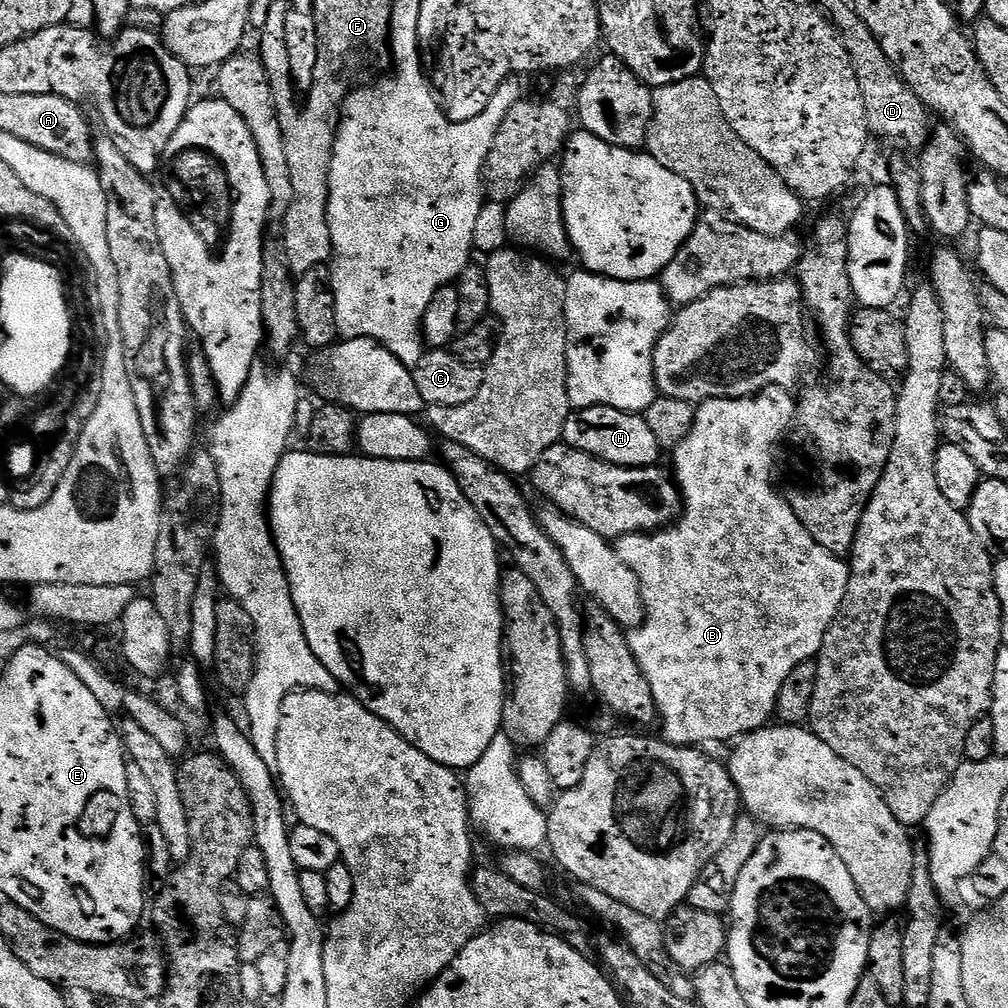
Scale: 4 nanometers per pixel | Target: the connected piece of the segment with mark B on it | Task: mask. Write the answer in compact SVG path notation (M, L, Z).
M771 387L765 388L763 392L757 392L754 396L744 396L741 400L700 401L696 409L696 421L690 430L690 434L686 434L686 438L682 438L682 442L678 442L678 446L671 449L670 452L670 456L672 456L670 468L674 473L676 483L680 485L680 498L682 501L680 519L675 524L660 529L659 532L632 532L628 536L621 536L619 540L615 541L614 547L618 558L622 558L622 562L626 562L630 566L630 570L634 570L634 574L638 578L640 589L644 595L644 623L638 628L631 629L630 635L628 636L628 645L638 662L638 666L642 666L642 672L646 674L646 680L650 682L650 690L654 694L654 702L656 703L658 724L659 727L664 727L662 736L669 744L675 744L677 746L704 746L707 740L729 740L729 742L732 742L749 732L755 732L757 728L765 727L773 719L776 711L778 690L782 690L782 682L786 682L786 674L790 674L790 670L794 670L794 666L798 666L810 658L819 657L820 647L824 645L824 636L828 632L828 627L836 621L837 616L840 615L840 608L844 605L844 596L848 593L849 565L841 557L835 556L833 552L826 550L822 546L818 546L818 542L814 542L810 530L806 530L806 526L802 526L798 514L794 514L794 510L788 505L787 500L784 499L778 484L772 481L772 467L776 464L776 447L779 446L780 439L787 432L789 435L790 429L793 427L796 419L796 400L792 395L793 393L791 391Z

